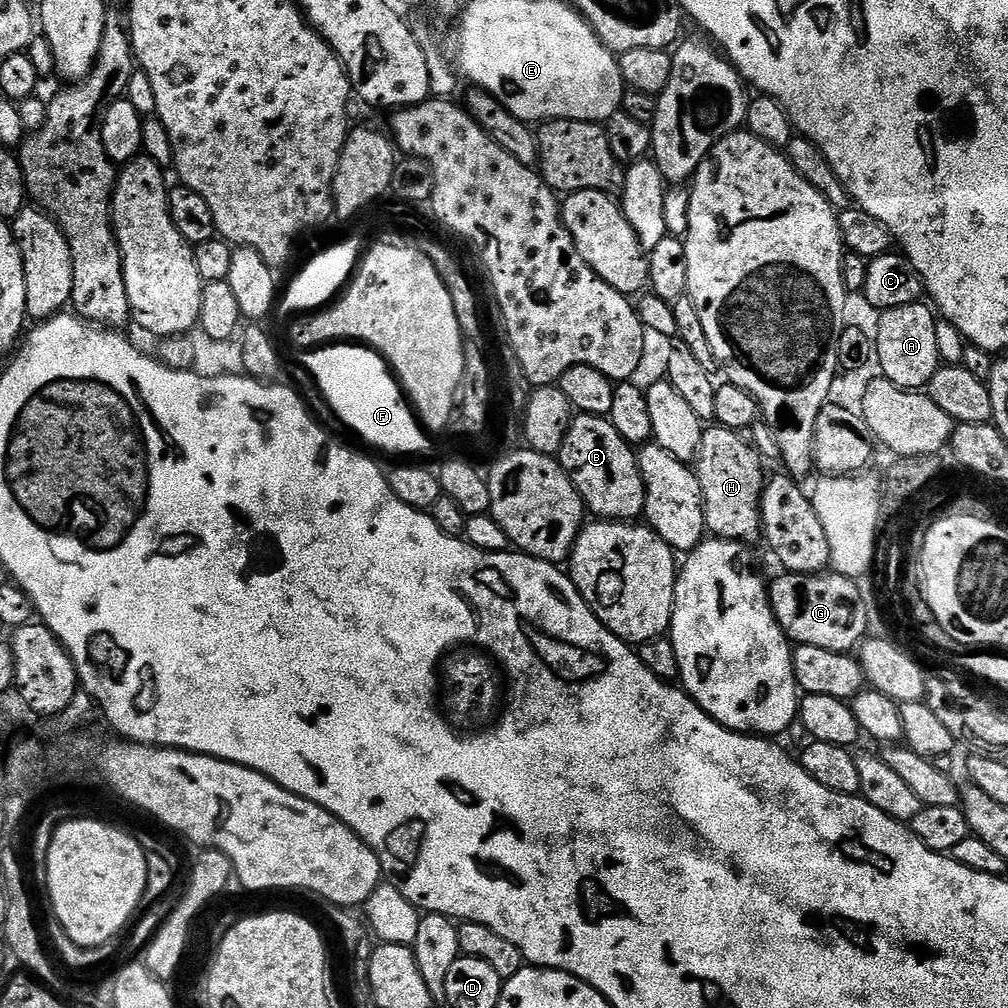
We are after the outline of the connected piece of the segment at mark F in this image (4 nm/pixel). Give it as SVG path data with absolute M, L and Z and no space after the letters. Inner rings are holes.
M336 342L303 353L304 368L312 376L332 376L328 388L336 392L340 408L336 416L344 420L364 440L385 448L388 452L424 452L428 448L429 433L422 427L415 411L410 407L399 383L393 382L394 372L379 352L356 342ZM392 383L389 388L380 384Z

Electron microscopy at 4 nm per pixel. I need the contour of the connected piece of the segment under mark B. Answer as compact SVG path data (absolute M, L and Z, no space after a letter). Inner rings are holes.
M577 415L568 425L568 434L562 442L558 459L568 477L572 479L573 486L578 490L585 509L593 517L625 522L632 522L643 517L646 490L640 473L640 461L633 445L628 444L622 438L622 434L618 434L618 430L614 430L611 420L603 416Z

